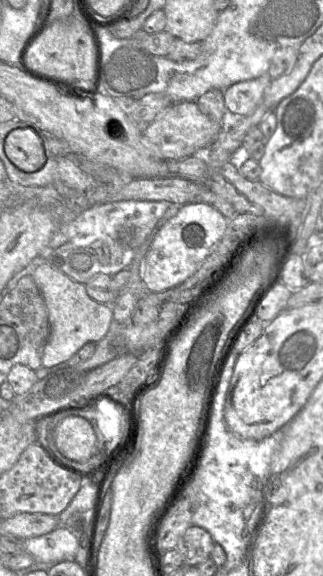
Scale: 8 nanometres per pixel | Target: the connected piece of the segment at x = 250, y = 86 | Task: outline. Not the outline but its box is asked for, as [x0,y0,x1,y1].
[223,74,272,115]

